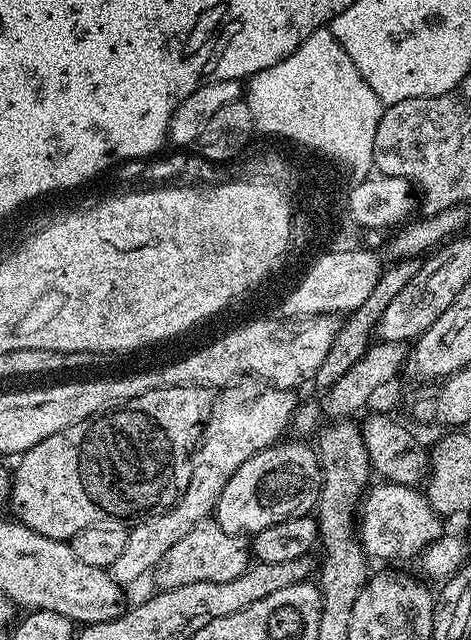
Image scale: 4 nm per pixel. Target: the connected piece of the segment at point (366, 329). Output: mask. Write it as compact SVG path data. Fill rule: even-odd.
M417 259L398 260L395 265L395 268L383 267L382 277L376 282L376 286L372 286L372 294L368 294L368 298L364 298L364 302L360 302L360 306L339 323L332 346L329 347L324 362L320 362L320 370L316 370L314 375L313 383L319 384L319 389L325 390L340 382L340 378L344 378L344 374L348 374L348 370L352 370L352 366L356 366L356 362L364 358L372 343L381 315L384 314L384 310L388 310L392 298L396 298L396 294L400 294L400 290L404 290L404 286L412 282L419 261Z

